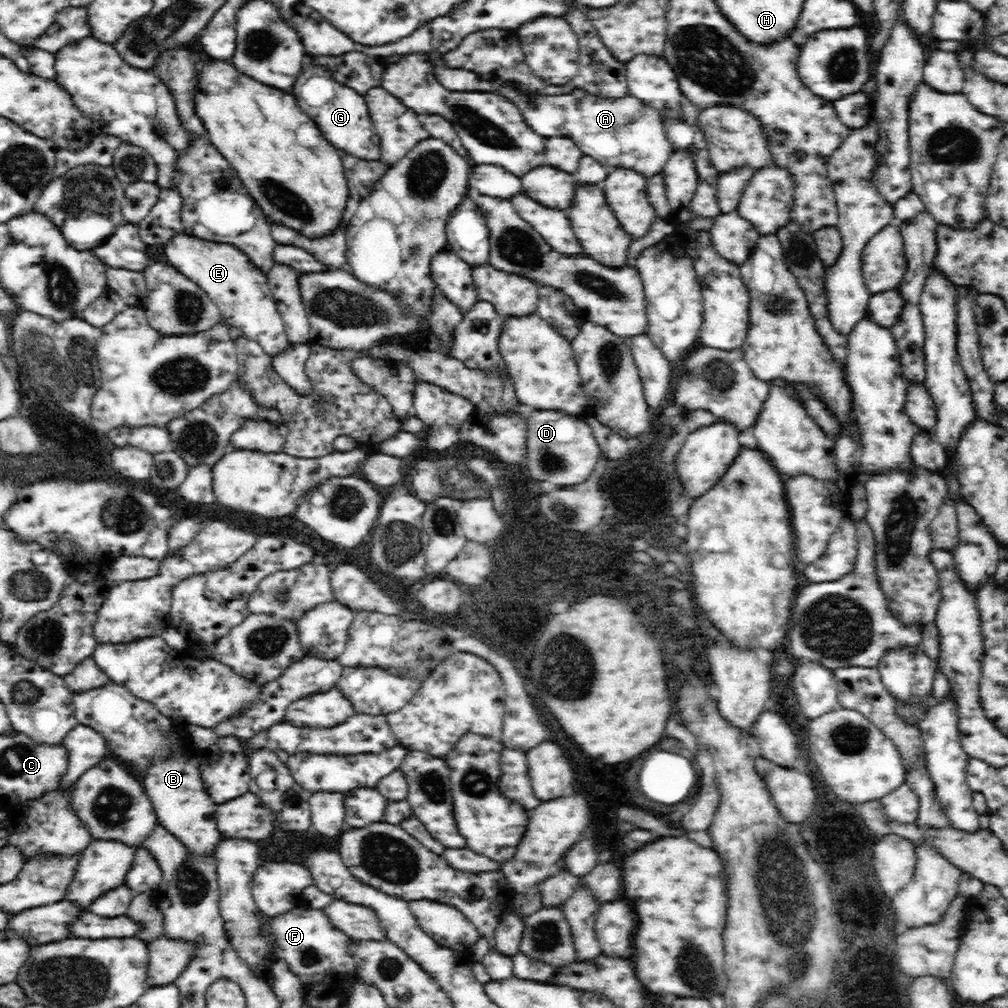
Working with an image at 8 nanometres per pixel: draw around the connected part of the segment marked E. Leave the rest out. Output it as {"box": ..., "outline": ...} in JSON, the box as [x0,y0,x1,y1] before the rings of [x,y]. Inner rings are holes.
{"box":[164,232,290,358],"outline":[[[182,232],[164,243],[164,256],[168,264],[193,280],[217,304],[224,322],[230,322],[228,326],[242,330],[247,339],[257,342],[269,356],[277,358],[288,352],[290,342],[267,283],[268,277],[242,250],[230,243],[214,243]]]}

